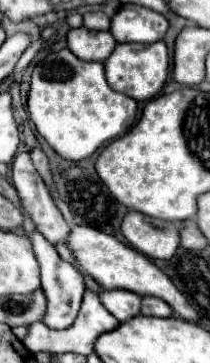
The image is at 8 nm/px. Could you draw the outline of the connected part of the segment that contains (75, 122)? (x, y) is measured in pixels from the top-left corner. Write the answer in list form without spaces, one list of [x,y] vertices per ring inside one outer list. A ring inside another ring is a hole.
[[[61,49],[57,53],[49,53],[39,65],[35,65],[27,111],[37,133],[55,149],[55,153],[69,161],[81,161],[91,157],[103,143],[133,127],[137,101],[107,85],[103,63],[81,61],[71,51]]]

